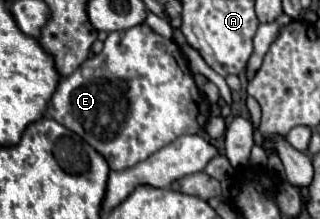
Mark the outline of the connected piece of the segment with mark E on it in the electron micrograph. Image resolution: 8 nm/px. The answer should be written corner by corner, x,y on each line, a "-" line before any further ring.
145,23
135,29
109,33
101,53
91,55
75,73
63,77
49,101
47,115
97,149
111,169
123,171
175,141
185,133
199,133
209,117
209,105
199,93
179,45
151,31

